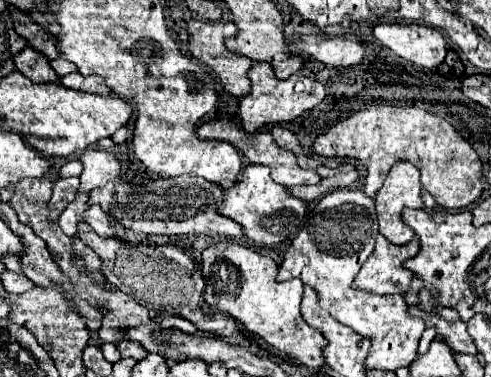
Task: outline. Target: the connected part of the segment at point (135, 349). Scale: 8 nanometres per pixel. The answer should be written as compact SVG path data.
M122 341L122 343L118 343L118 349L120 349L122 357L132 357L136 361L146 359L146 355L148 355L148 351L136 341Z

